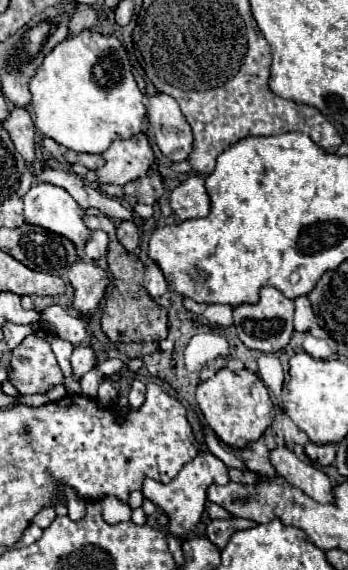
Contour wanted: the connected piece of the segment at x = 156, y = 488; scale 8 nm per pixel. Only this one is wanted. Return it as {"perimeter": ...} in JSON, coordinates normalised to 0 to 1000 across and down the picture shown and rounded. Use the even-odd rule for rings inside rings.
{"perimeter":[[[572,793],[543,814],[532,814],[514,828],[514,839],[491,842],[486,849],[451,846],[422,839],[411,846],[411,867],[422,877],[434,877],[445,888],[457,888],[468,898],[480,898],[486,905],[486,930],[491,937],[503,937],[509,944],[532,944],[560,919],[572,916],[583,895],[589,895],[589,881],[595,881],[595,856],[606,849],[652,849],[658,835],[652,835],[652,818],[618,804],[601,793]]]}

